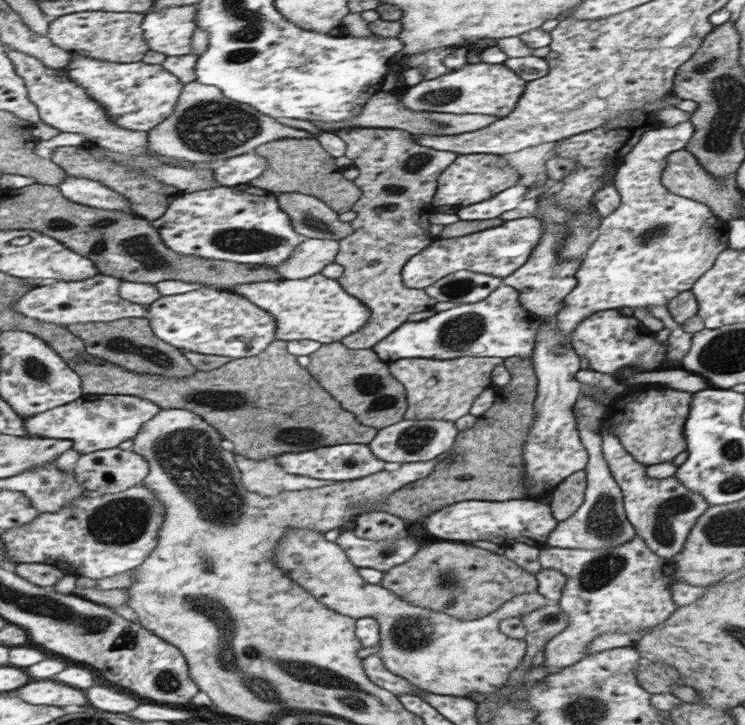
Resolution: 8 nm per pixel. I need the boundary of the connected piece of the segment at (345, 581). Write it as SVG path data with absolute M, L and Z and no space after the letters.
M288 528L286 536L278 545L278 556L276 563L282 567L284 573L307 591L314 594L314 597L324 603L338 614L352 618L370 617L378 621L380 635L380 651L377 655L385 666L394 674L406 678L410 684L417 688L434 694L466 697L470 692L481 692L491 694L504 687L510 673L520 666L526 656L525 640L510 638L501 629L500 625L506 618L522 617L524 614L534 612L542 606L552 604L550 599L544 597L537 590L514 596L512 600L505 602L498 610L477 619L458 619L452 615L434 611L430 607L412 605L401 595L394 594L388 587L381 584L368 583L361 577L360 570L349 561L346 550L334 542L328 542L324 533L308 528Z

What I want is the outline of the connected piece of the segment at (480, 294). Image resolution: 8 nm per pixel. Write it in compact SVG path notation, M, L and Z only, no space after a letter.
M462 271L442 278L425 291L436 302L462 305L481 302L504 285L502 278Z

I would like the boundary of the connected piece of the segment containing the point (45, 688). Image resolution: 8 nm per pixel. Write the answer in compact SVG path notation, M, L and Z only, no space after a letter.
M52 680L32 682L32 684L12 692L12 694L26 700L26 702L46 704L46 706L70 706L70 704L84 706L84 704L88 704L88 696L84 690L76 690L72 686L58 684Z

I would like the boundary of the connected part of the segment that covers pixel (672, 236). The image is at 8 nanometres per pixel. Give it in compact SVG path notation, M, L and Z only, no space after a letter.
M689 120L678 123L676 126L654 126L653 128L648 128L646 131L638 133L638 144L634 145L634 148L630 150L628 154L624 155L624 158L622 159L622 162L617 168L617 172L614 176L614 187L616 187L616 190L619 192L621 200L620 205L618 205L618 208L616 208L614 212L610 213L610 215L601 219L601 226L597 229L593 246L590 246L590 249L586 252L586 255L583 257L583 261L581 262L581 268L577 271L576 289L564 299L565 308L562 308L557 314L557 326L559 326L559 330L561 330L563 336L567 336L567 338L569 338L569 342L571 341L570 337L573 331L576 330L577 326L580 325L582 321L586 320L586 317L589 317L591 314L611 309L620 310L624 307L633 309L644 309L645 307L656 306L666 307L672 300L680 296L680 294L691 290L696 283L696 280L712 268L718 254L729 246L729 228L726 222L714 215L713 210L710 209L708 204L698 202L694 199L684 198L681 195L672 194L672 192L668 192L668 190L666 190L666 187L661 182L662 171L668 164L667 156L672 152L684 149L685 146L689 144L689 141L692 140L694 132L696 132L696 127Z

